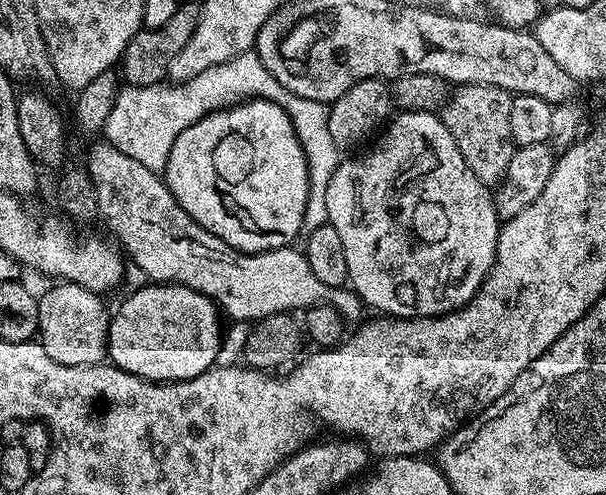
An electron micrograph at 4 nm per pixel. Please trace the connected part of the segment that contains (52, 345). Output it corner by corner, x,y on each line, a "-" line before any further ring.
59,281
51,290
46,290
38,298
38,333
44,352
65,366
97,366
107,357
106,341
110,331
111,311
106,311
103,299
75,282

